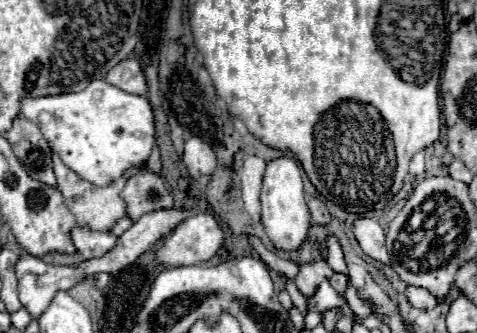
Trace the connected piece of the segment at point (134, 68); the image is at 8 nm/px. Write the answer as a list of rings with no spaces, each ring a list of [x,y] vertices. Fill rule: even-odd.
[[[126,57],[116,67],[112,67],[106,75],[106,81],[116,85],[118,89],[134,95],[144,95],[148,91],[144,71],[134,57]]]

